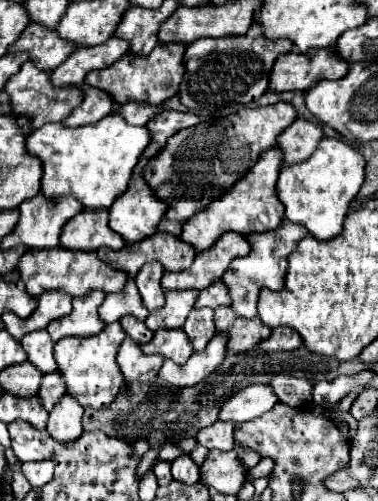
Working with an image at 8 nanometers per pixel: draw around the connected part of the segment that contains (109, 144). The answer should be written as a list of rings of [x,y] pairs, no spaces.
[[[112,112],[96,124],[68,128],[60,122],[44,124],[28,138],[28,152],[42,160],[42,194],[56,198],[70,194],[78,198],[84,208],[110,208],[114,200],[126,192],[132,170],[140,154],[150,144],[150,130],[146,126],[132,126],[120,114]]]

